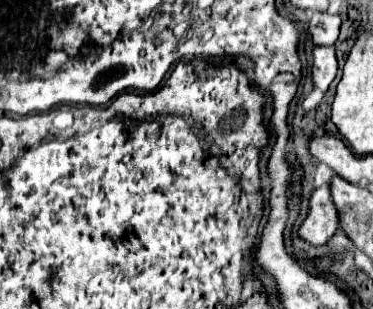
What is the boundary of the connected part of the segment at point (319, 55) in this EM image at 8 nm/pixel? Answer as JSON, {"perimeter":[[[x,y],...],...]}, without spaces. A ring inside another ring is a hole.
{"perimeter":[[[316,47],[314,49],[314,69],[312,69],[312,79],[314,85],[322,91],[330,87],[338,71],[338,59],[336,59],[336,49],[334,47]]]}

